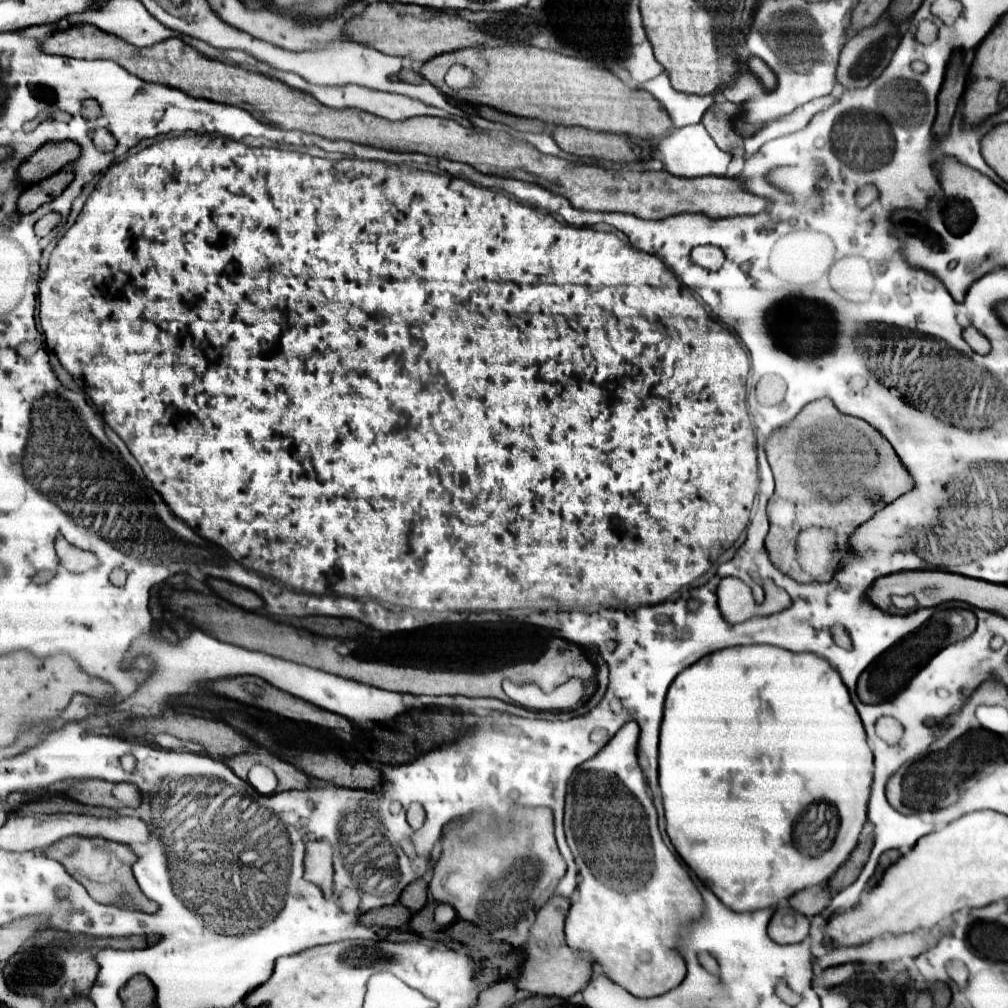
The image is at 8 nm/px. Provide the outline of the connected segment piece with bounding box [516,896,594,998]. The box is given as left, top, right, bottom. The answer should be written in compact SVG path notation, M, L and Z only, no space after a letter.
M552 896L536 912L536 922L530 928L530 938L528 938L528 948L526 948L528 950L528 962L524 964L522 978L516 980L518 988L528 990L532 994L570 998L590 982L594 962L588 956L582 956L576 950L572 950L564 938L564 920L566 920L568 910L570 910L568 898Z

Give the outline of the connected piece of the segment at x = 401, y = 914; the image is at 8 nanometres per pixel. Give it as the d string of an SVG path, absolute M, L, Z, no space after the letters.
M400 902L398 904L392 904L392 906L382 906L382 908L376 908L368 914L362 916L362 924L368 924L368 926L388 926L388 928L402 928L410 922L412 918L412 912L402 906Z

